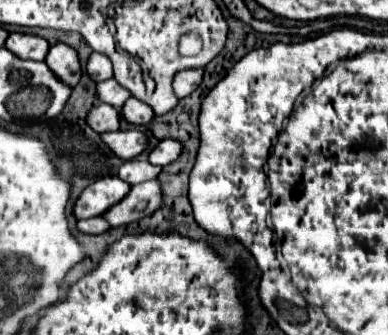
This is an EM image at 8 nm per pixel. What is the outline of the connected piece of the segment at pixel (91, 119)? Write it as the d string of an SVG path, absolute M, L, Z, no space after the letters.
M101 103L93 109L89 109L85 123L97 133L105 133L105 131L117 131L121 127L121 117L119 117L119 111L115 107Z

